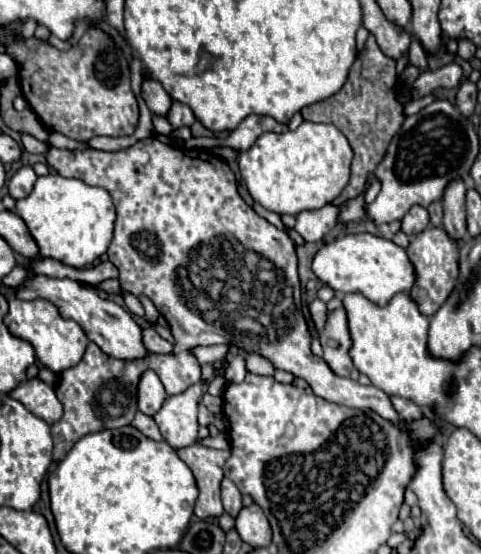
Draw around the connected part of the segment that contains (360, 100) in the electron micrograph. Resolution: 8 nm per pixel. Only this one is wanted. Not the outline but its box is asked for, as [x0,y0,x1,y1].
[301,35,403,205]

